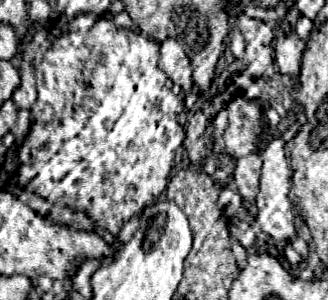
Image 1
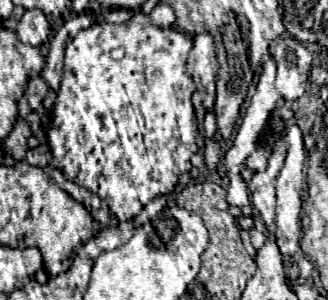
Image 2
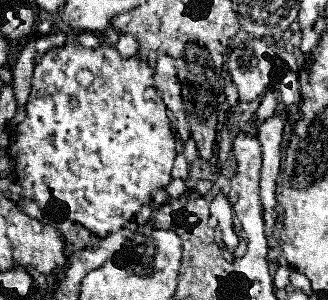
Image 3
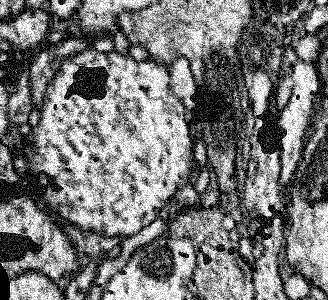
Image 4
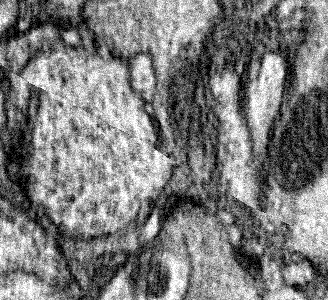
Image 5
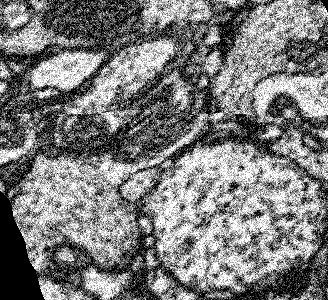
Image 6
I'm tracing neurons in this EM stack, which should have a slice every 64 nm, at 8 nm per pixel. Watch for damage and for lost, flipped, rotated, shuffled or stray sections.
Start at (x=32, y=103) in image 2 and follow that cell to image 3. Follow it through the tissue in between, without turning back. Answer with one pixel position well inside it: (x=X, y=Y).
(x=4, y=114)

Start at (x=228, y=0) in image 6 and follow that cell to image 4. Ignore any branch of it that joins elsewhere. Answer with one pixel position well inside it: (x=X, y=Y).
(x=297, y=288)

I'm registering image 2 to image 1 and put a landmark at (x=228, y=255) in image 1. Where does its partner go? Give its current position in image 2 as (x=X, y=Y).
(x=245, y=262)

